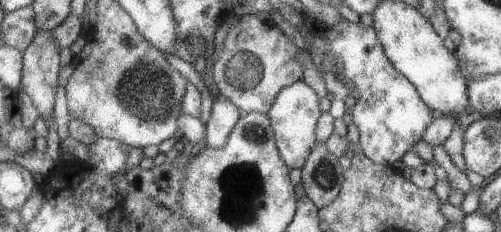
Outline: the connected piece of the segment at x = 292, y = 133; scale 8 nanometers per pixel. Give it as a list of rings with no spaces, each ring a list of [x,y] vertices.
[[[302,80],[281,89],[274,98],[270,109],[265,113],[268,117],[275,144],[284,165],[289,170],[300,171],[313,145],[316,143],[314,131],[316,119],[321,114],[319,97]]]

